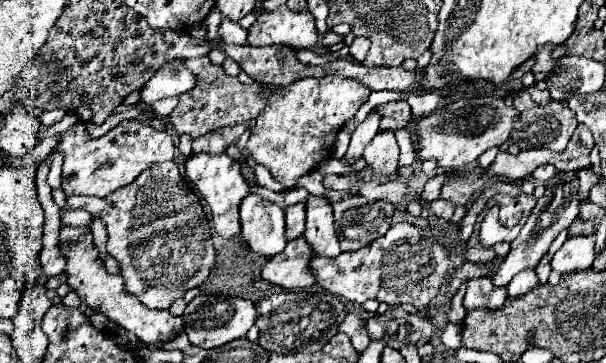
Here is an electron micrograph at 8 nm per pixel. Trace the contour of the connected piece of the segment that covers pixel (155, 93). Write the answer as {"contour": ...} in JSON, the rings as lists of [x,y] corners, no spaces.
{"contour":[[[170,59],[152,75],[142,89],[142,103],[154,103],[166,97],[178,97],[196,87],[196,75],[184,65],[184,59]]]}

